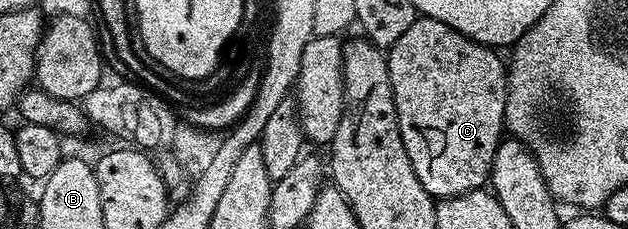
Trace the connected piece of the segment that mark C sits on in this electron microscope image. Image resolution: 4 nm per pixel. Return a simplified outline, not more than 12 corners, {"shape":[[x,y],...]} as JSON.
{"shape":[[418,16],[388,47],[397,123],[434,200],[489,182],[494,47]]}

